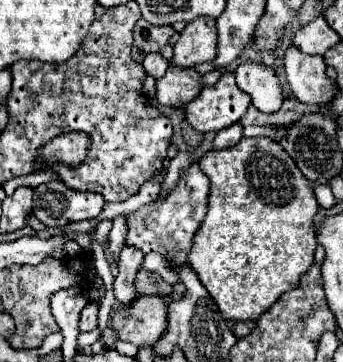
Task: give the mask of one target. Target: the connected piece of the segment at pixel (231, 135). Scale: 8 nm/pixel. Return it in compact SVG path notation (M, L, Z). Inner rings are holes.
M234 123L232 127L226 127L224 131L218 131L214 137L214 147L212 149L226 149L236 145L242 139L242 123Z

